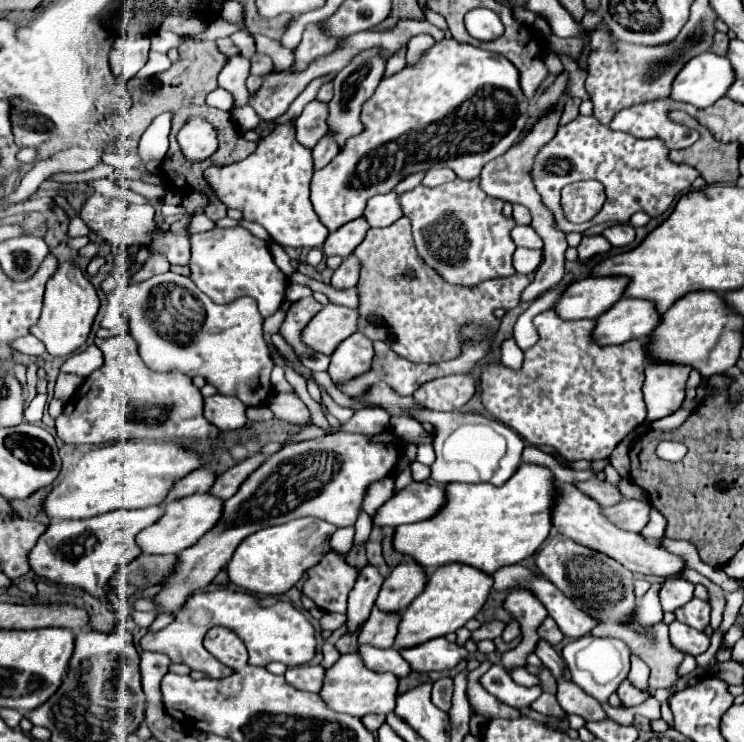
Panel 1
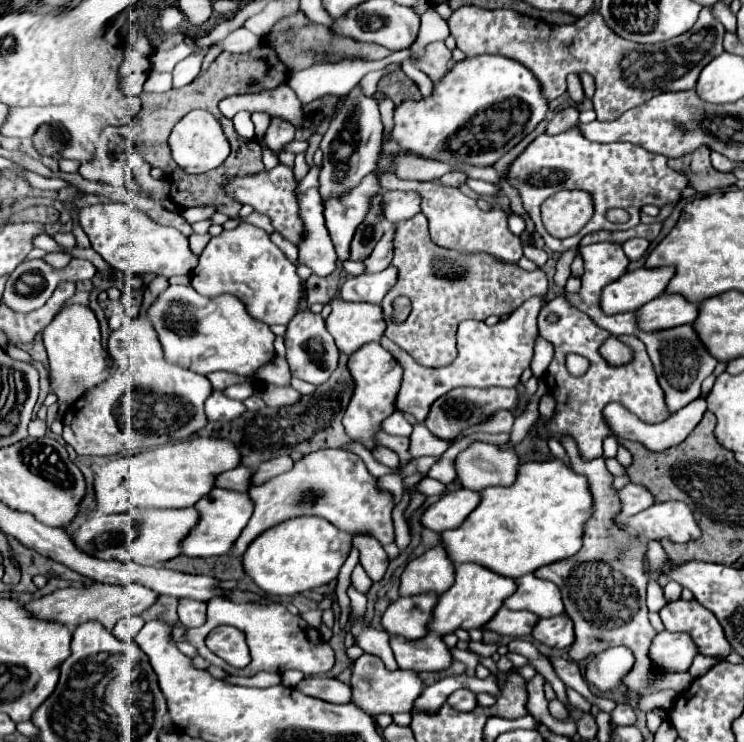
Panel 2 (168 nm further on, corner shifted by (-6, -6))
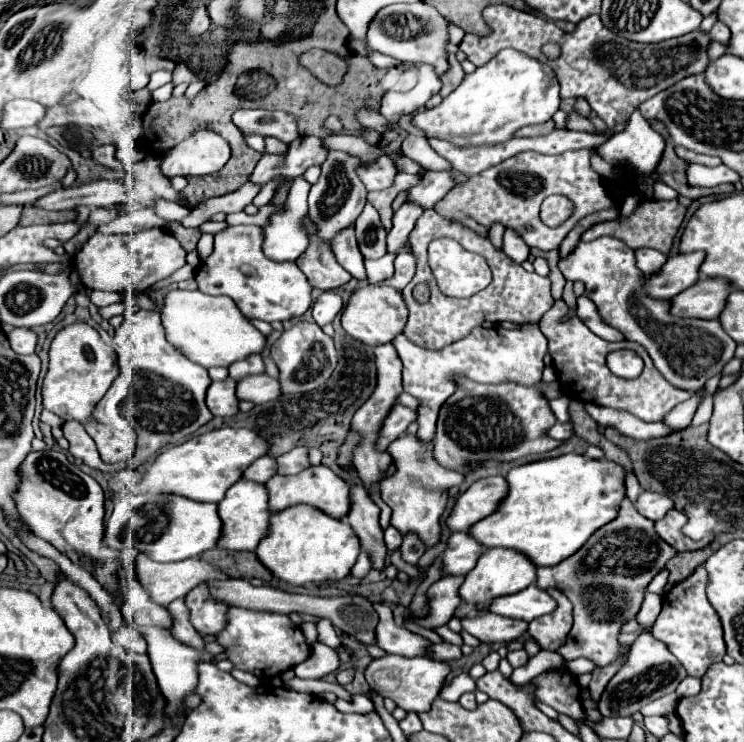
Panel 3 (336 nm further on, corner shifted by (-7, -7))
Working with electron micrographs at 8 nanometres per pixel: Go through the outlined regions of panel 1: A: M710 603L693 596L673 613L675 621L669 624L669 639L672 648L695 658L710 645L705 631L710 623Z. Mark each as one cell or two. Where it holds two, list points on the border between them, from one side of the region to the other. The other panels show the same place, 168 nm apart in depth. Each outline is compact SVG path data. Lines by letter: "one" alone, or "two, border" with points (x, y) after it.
A: two, border (676, 620), (690, 626), (704, 632)

